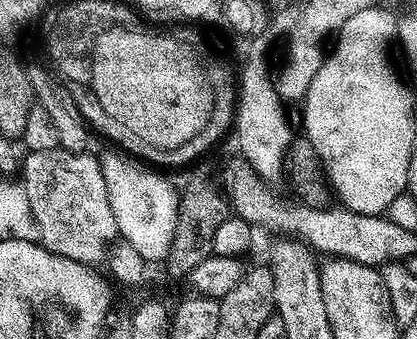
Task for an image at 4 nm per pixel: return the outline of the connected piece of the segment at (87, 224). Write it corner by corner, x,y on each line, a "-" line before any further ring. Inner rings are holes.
61,148
25,152
18,169
18,177
24,180
22,190
36,225
35,240
46,252
81,267
93,267
99,261
101,264
118,237
106,180
99,160
90,154
88,151
73,153

